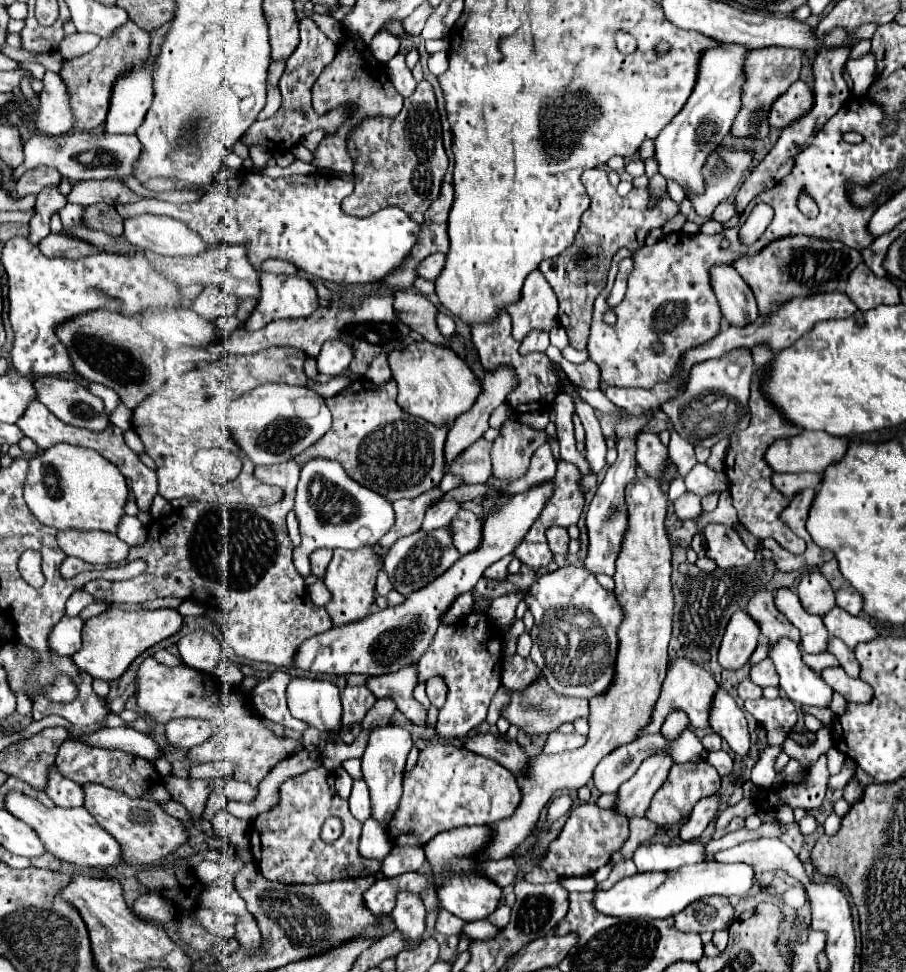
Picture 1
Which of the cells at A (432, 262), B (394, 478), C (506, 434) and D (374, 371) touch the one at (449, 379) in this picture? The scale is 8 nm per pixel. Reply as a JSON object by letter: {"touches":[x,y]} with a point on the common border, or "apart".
{"A":"apart","B":{"touches":[412,413]},"C":"apart","D":{"touches":[389,366]}}

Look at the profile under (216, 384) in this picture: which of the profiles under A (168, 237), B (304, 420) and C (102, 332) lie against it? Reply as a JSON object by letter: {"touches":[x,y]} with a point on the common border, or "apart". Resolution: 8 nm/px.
{"A":"apart","B":{"touches":[251,389]},"C":{"touches":[162,382]}}

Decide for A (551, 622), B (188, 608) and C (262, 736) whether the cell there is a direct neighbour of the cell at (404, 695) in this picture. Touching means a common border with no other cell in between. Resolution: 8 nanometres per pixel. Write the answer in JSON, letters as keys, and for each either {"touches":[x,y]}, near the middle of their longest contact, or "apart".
{"A":"apart","B":"apart","C":"apart"}

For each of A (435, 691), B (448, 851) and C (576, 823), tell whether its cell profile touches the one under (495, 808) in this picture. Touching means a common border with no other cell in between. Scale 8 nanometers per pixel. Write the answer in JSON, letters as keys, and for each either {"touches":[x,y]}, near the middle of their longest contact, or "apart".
{"A":"apart","B":{"touches":[454,828]},"C":"apart"}

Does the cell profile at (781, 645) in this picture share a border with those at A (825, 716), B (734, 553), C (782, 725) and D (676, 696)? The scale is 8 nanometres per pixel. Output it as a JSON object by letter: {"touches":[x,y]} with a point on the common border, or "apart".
{"A":{"touches":[815,706]},"B":"apart","C":{"touches":[790,699]},"D":"apart"}

